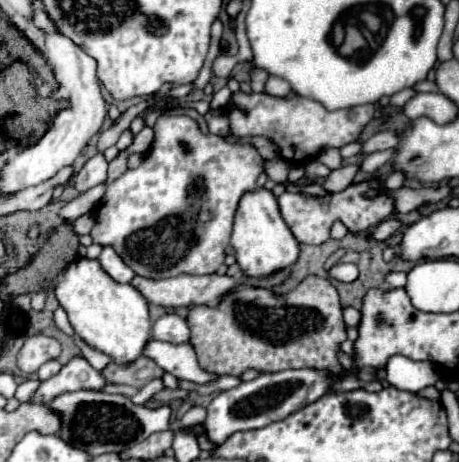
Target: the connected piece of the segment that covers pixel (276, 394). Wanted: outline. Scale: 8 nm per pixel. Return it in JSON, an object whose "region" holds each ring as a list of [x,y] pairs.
{"region":[[[308,368],[302,370],[282,370],[282,372],[262,372],[258,378],[250,382],[242,382],[240,386],[220,392],[208,404],[208,416],[204,422],[204,430],[214,444],[224,444],[234,432],[256,430],[274,420],[282,420],[328,394],[330,376],[326,372],[314,372]]]}

